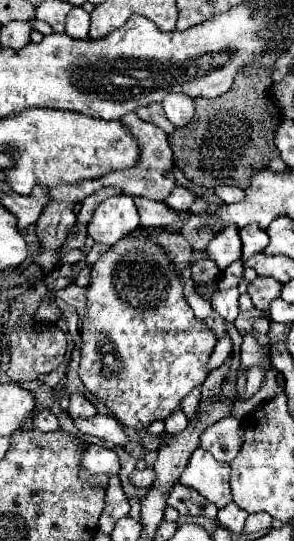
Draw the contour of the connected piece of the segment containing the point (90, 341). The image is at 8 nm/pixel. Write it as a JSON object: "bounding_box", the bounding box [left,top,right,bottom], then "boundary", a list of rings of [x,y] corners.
{"bounding_box":[79,236,217,430],"boundary":[[[127,236],[119,240],[93,264],[91,276],[93,280],[87,288],[87,310],[81,330],[83,348],[79,376],[85,388],[93,392],[123,426],[145,430],[155,420],[167,420],[181,408],[183,398],[205,382],[209,374],[207,360],[217,338],[207,324],[197,322],[183,298],[183,284],[179,282],[177,270],[167,254],[147,238]]]}

